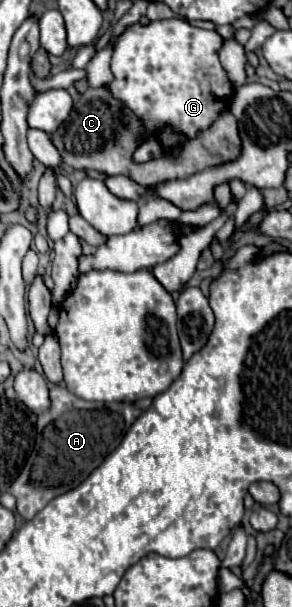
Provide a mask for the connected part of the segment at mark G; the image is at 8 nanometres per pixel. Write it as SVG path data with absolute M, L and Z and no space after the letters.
M179 17L151 21L147 27L133 23L119 35L111 57L113 81L107 83L107 89L141 121L141 143L133 151L135 163L181 151L181 145L173 149L161 145L157 135L167 127L175 135L193 139L199 131L211 127L221 113L229 111L231 99L221 99L219 95L235 95L235 89L219 61L221 47L223 37L217 31L193 27Z

